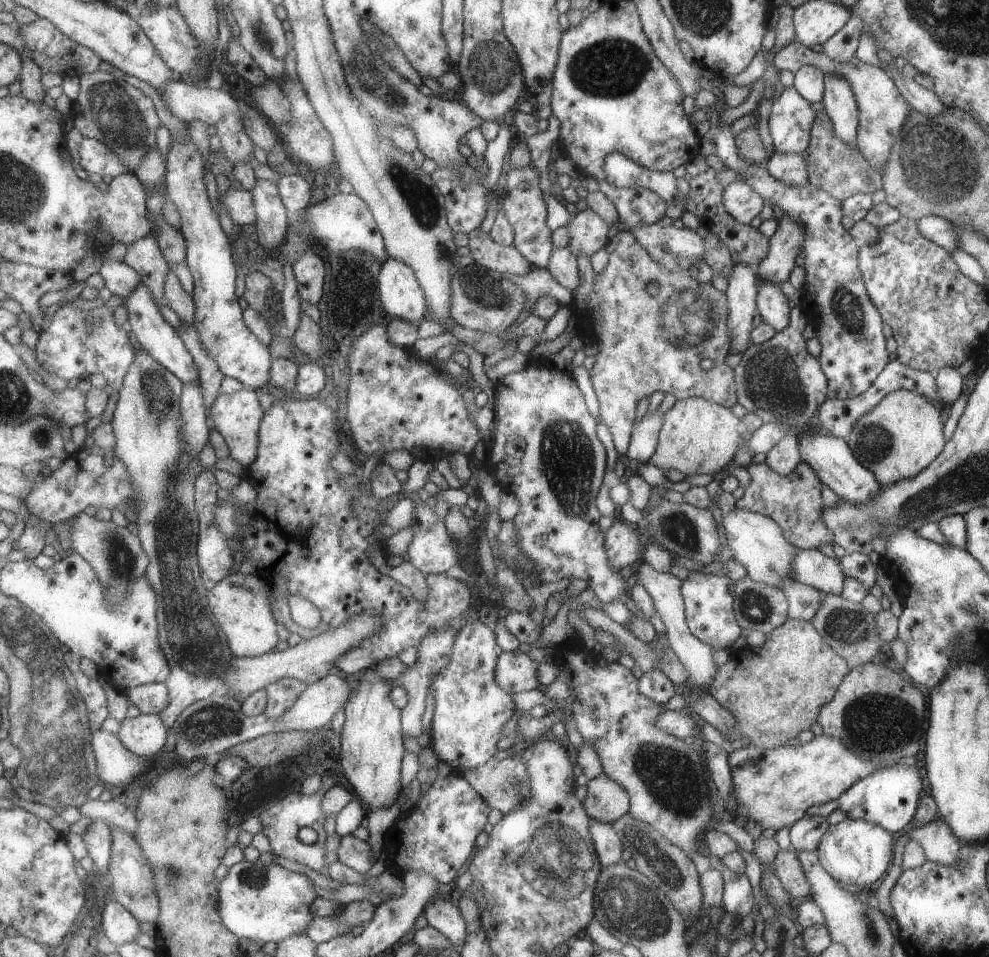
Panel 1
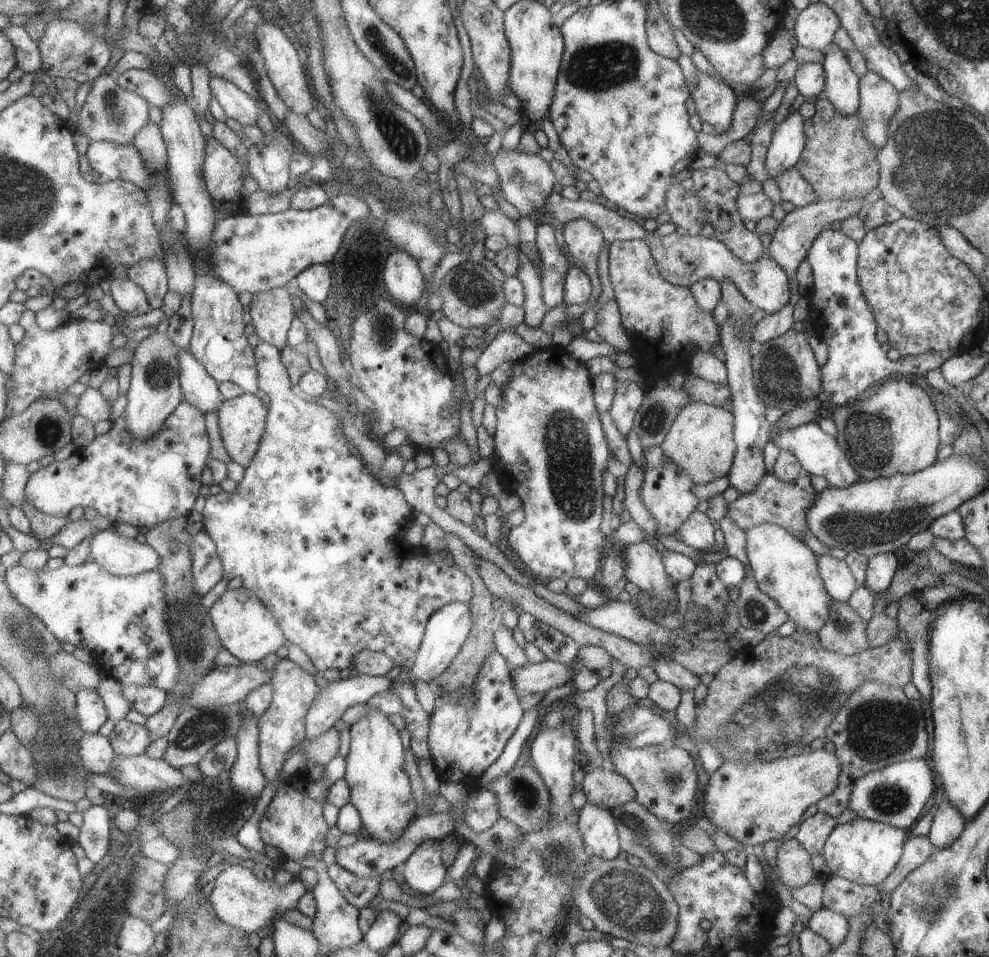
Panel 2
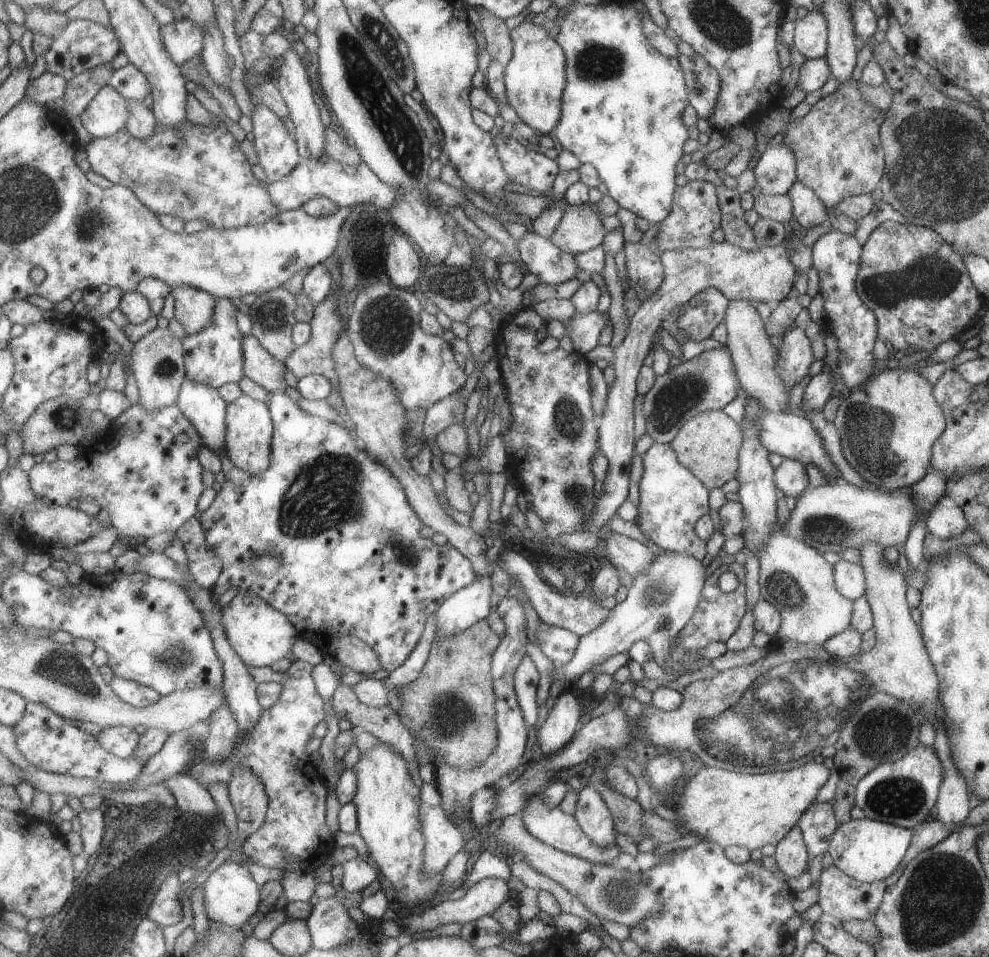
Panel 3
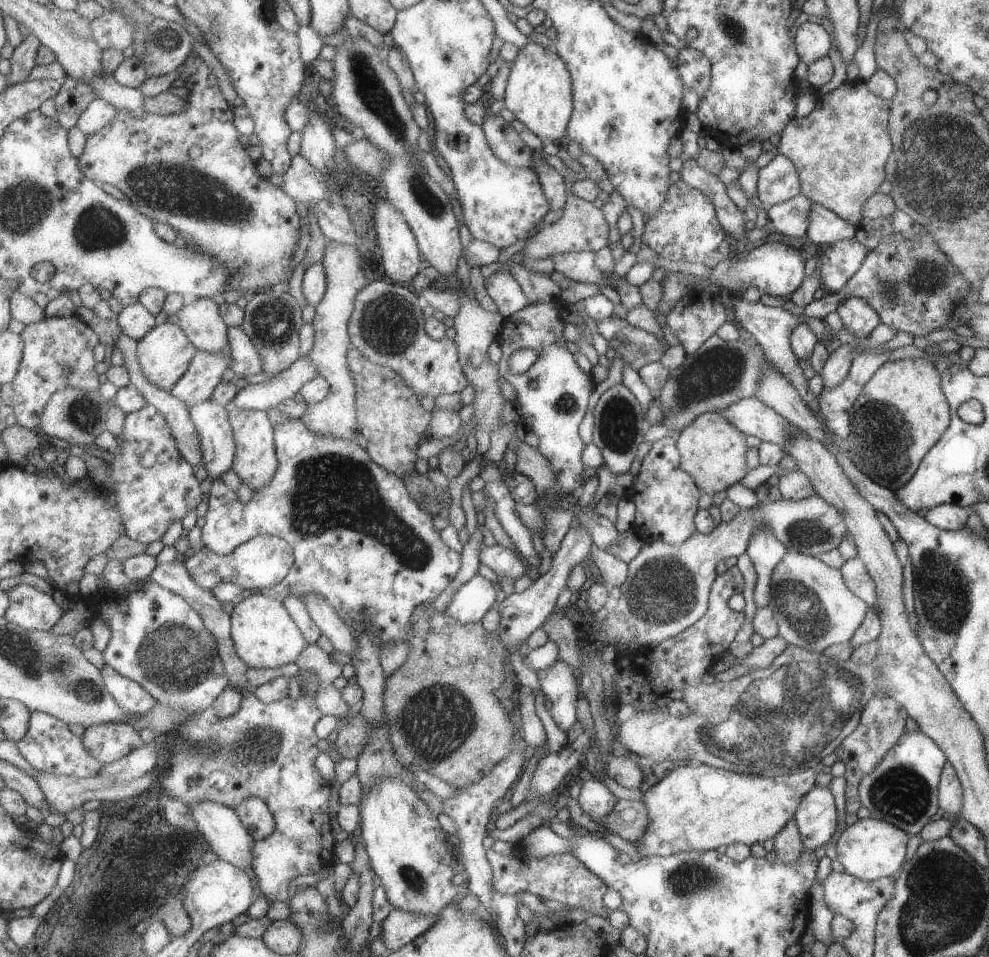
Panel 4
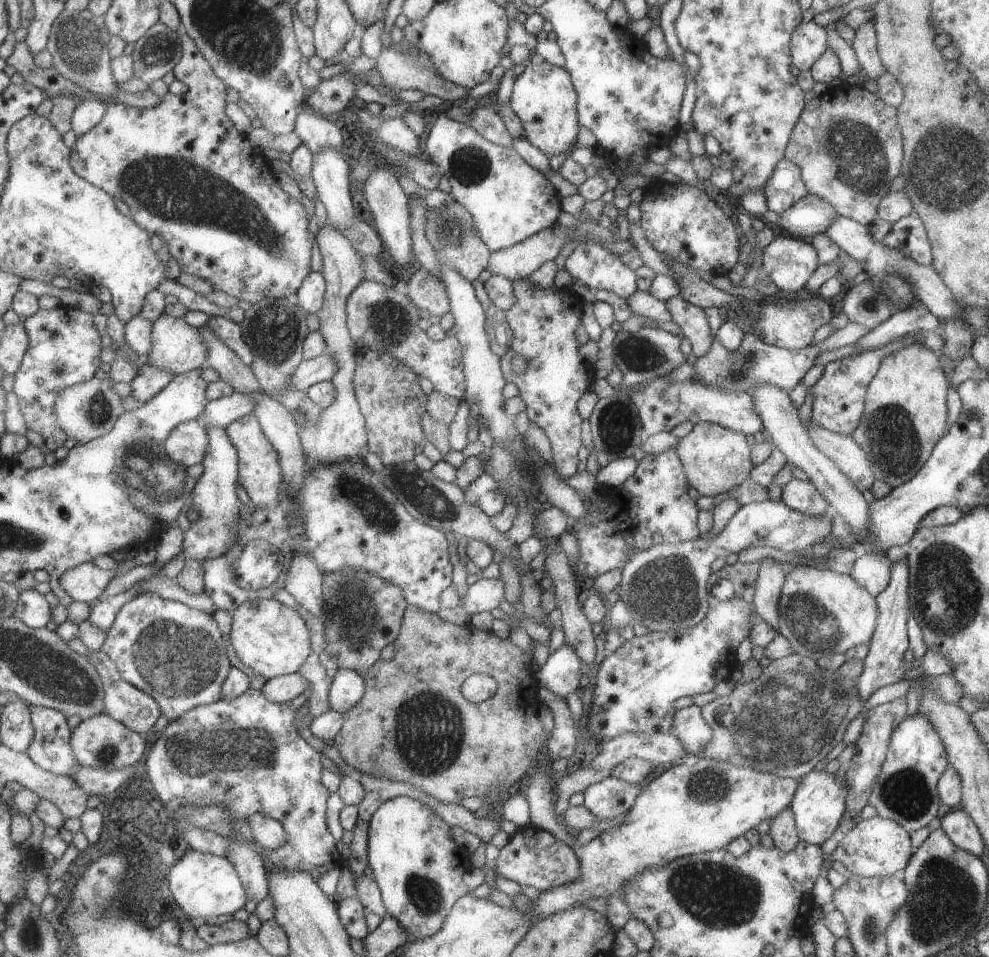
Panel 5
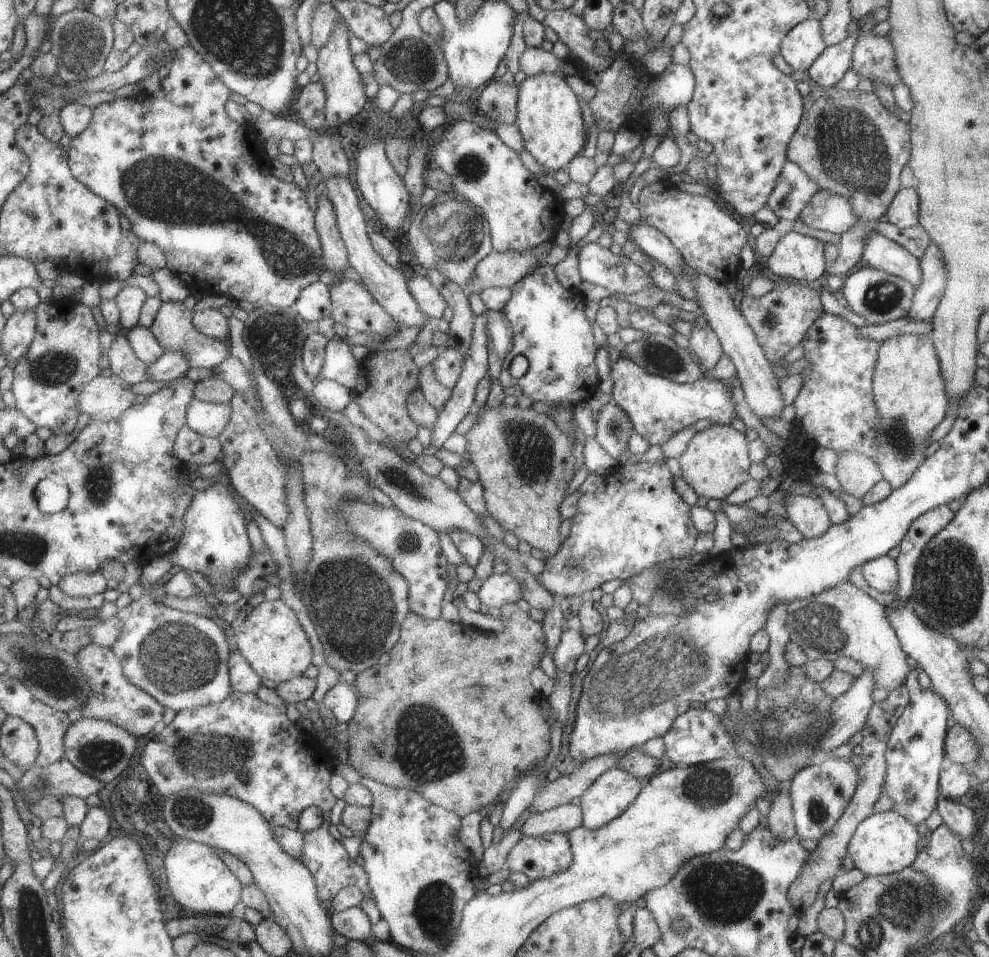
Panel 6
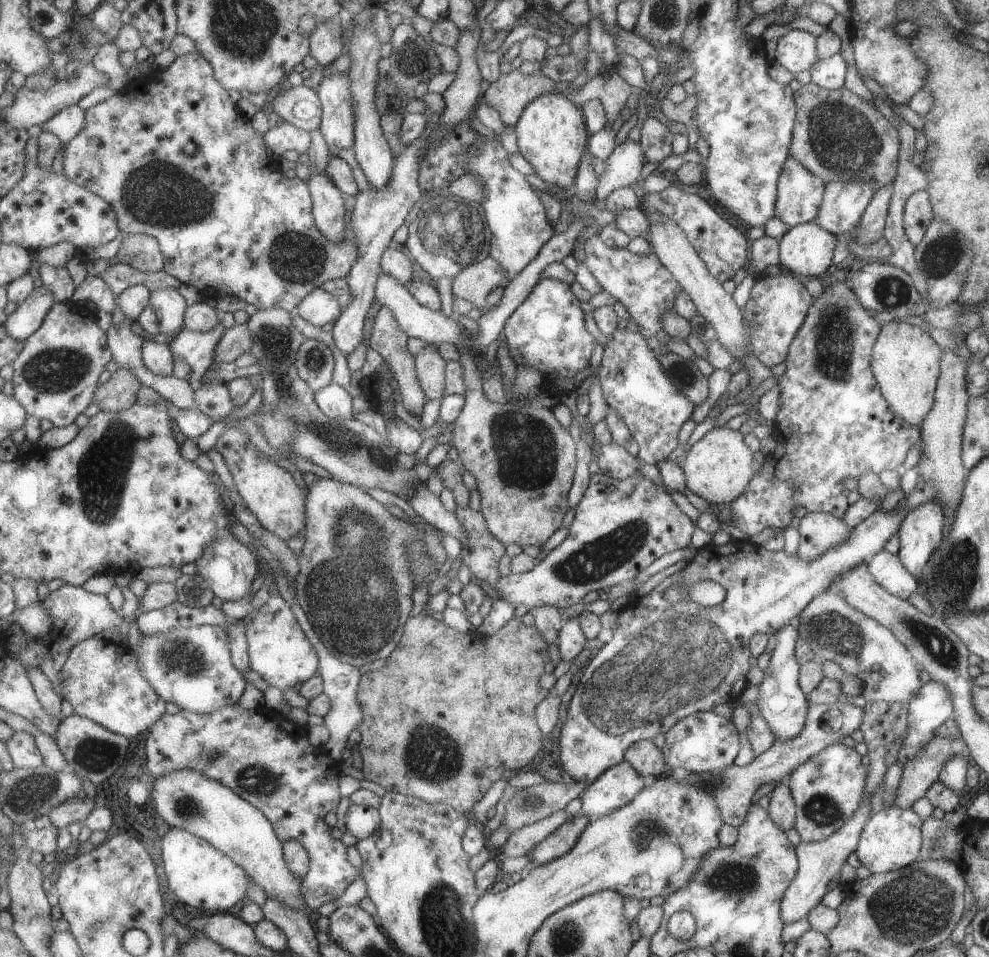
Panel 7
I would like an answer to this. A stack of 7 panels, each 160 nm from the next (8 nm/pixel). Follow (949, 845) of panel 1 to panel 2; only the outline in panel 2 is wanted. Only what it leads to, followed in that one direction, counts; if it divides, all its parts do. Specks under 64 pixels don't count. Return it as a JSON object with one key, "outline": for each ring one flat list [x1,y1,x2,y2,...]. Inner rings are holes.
{"outline":[[943,798,933,814,927,839,933,848,945,848,957,840,966,822,963,816]]}

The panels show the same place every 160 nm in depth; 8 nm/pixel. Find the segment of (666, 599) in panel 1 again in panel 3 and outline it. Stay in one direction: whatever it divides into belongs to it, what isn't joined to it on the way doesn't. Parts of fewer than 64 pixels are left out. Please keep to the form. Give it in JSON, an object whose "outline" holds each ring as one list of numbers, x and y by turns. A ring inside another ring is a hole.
{"outline":[[610,531,607,532,604,541,608,562,616,568,625,570,632,579,650,560,653,560,654,556,649,548,627,536]]}

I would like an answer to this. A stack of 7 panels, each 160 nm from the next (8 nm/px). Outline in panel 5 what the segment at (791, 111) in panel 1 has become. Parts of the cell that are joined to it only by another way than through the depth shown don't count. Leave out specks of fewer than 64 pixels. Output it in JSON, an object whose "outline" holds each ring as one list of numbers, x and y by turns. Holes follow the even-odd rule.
{"outline":[[787,159,777,162,765,181,763,194,767,208,780,215,794,202,808,194,800,177,800,170]]}

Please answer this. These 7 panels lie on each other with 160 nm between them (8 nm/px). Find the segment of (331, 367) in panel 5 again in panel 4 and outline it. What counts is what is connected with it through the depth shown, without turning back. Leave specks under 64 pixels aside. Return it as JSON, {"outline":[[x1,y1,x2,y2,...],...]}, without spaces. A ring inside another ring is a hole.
{"outline":[[303,355,286,371,271,377,268,381,243,387,232,400,231,408,239,407,240,409,267,411,271,407,284,406,287,400,297,396,297,392,300,386,303,386,303,383,313,380,317,375,317,367,313,364,313,361,310,361,309,357]]}

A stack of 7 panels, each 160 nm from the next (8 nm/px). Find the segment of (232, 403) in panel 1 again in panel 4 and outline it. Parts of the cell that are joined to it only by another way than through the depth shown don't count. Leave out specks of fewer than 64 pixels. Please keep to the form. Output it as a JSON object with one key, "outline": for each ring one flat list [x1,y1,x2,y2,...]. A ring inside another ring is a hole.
{"outline":[[239,407,230,408,230,421,236,436,236,459,234,469,254,492,264,489,277,474,280,467,278,459,276,436,272,426,272,420,267,411,256,411,240,409]]}

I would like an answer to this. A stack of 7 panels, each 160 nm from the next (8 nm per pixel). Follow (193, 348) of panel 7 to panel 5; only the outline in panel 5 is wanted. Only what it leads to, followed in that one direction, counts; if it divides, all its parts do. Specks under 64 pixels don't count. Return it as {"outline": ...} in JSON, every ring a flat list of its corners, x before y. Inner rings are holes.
{"outline":[[143,363,137,378,131,383,131,396,145,404,159,394,175,377,174,372,159,368,151,363]]}

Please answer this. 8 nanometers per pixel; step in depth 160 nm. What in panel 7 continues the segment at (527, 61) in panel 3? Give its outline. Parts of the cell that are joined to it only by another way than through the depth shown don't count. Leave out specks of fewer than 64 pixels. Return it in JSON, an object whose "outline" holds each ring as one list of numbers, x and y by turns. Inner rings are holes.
{"outline":[[547,93,535,97,529,104,525,105,518,121,514,124,516,145,518,152,529,163,535,175,544,183,567,189,576,177,578,164,586,150,588,132,582,117,580,107,573,106,563,95,559,93]]}

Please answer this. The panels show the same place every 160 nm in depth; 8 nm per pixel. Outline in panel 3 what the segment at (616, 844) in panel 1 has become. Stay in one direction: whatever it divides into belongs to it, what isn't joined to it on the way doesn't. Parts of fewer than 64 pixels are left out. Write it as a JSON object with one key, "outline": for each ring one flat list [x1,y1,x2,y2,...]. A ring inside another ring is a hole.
{"outline":[[590,785,581,788,576,795,578,798,573,818,581,832,597,848,609,848,615,844,612,815,601,796]]}

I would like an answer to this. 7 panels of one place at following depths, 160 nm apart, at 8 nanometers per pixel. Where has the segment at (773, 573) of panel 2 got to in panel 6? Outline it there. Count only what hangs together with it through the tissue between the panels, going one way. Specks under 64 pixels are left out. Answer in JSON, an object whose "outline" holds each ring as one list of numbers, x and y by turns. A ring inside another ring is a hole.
{"outline":[[849,580,841,581,816,595,787,603,786,627,790,640,804,650,809,661,825,659,833,662,841,657,849,657,861,664,863,669,873,671,874,688,883,688,891,692,898,686,904,685,909,674,907,655,903,652,898,638,886,619,884,608,865,592,852,585]]}

